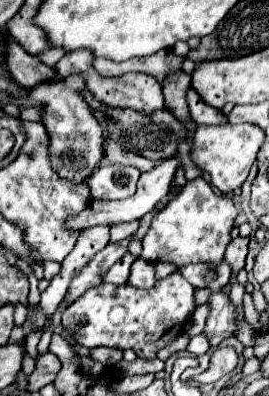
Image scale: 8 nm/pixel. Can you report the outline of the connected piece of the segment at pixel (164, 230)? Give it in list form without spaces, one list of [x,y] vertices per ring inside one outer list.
[[[204,177],[188,181],[174,201],[170,201],[170,205],[152,219],[152,225],[142,241],[142,259],[150,263],[174,263],[178,269],[190,263],[208,263],[210,267],[216,267],[230,243],[230,229],[234,227],[236,215],[238,211],[232,199],[218,195]]]

